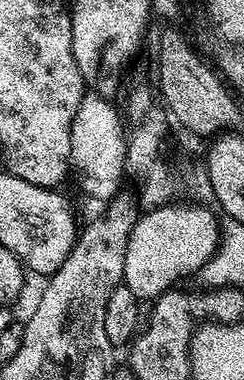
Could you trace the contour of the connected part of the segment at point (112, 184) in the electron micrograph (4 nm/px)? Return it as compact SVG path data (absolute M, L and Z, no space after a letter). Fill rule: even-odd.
M98 92L84 93L81 105L77 108L77 116L73 116L71 139L69 140L69 156L71 157L70 173L75 174L75 182L91 198L100 204L106 204L120 193L124 187L123 173L128 173L127 141L125 130L115 112L110 97Z

